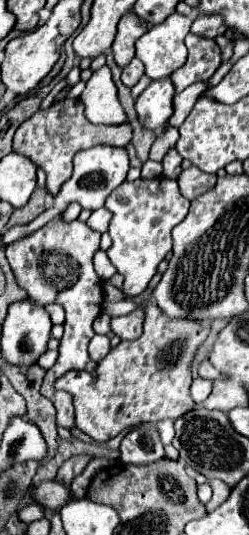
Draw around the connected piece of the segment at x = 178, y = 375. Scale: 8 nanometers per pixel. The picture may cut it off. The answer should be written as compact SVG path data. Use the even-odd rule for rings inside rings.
M142 301L144 309L144 333L136 341L120 341L118 347L112 347L110 353L98 363L96 381L88 379L84 371L68 371L60 379L56 379L54 387L72 393L74 397L74 423L80 431L90 435L94 441L108 441L116 437L126 427L136 427L138 423L158 423L162 419L176 419L182 413L196 407L190 397L190 363L194 359L196 349L208 335L210 323L198 321L172 321L166 315L158 313L154 303Z

